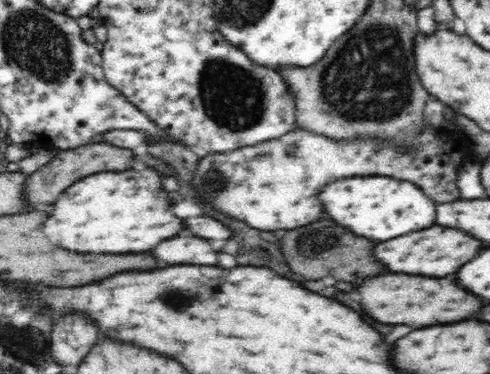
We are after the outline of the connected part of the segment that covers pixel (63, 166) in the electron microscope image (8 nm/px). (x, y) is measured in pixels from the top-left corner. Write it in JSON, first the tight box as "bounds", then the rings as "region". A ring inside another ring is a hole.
{"bounds":[27,142,138,205],"region":[[[101,142],[81,146],[75,149],[61,150],[48,164],[41,166],[36,172],[29,174],[27,181],[27,195],[33,205],[37,203],[51,203],[67,185],[73,185],[79,181],[79,177],[87,177],[91,173],[101,173],[101,171],[125,171],[133,165],[133,161],[138,159],[130,149],[123,149],[111,145],[109,142]]]}

